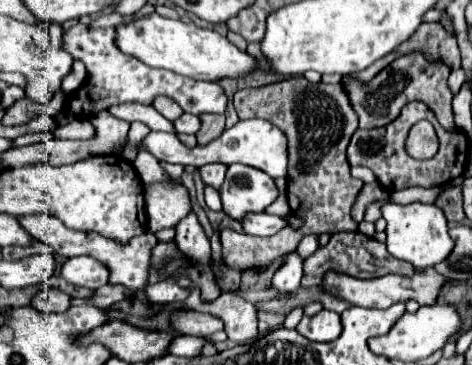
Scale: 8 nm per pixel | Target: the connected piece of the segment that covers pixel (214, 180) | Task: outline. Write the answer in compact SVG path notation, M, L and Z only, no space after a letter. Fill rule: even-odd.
M211 162L211 164L205 164L205 166L201 166L201 170L199 170L203 182L209 184L209 186L213 186L215 190L221 188L223 178L225 178L225 172L227 172L227 164L223 164L223 162Z

